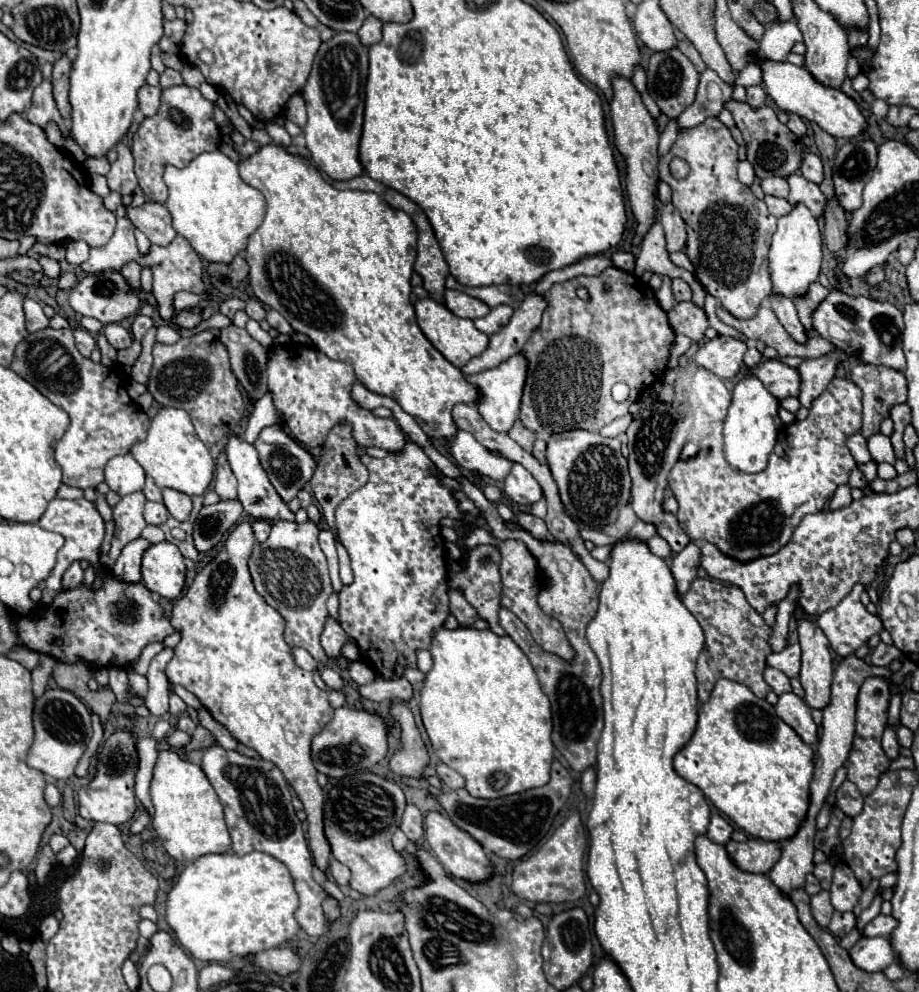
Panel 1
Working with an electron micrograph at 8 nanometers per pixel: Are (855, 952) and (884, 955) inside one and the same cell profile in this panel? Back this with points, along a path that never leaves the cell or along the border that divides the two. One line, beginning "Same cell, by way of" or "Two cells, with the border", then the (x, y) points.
Same cell, by way of (857, 956), (867, 950)

